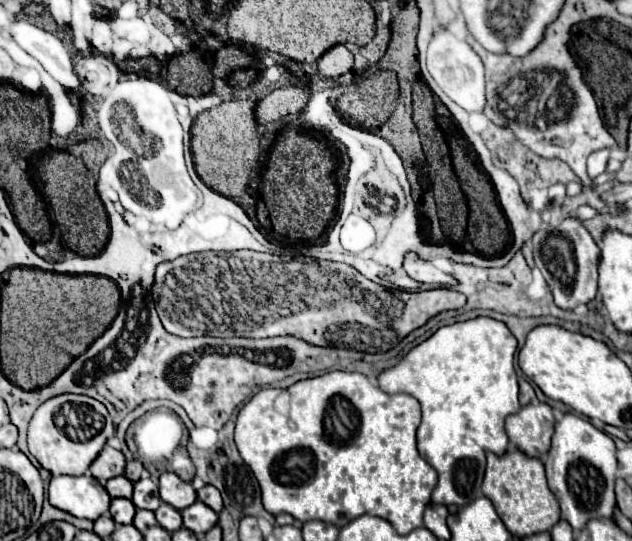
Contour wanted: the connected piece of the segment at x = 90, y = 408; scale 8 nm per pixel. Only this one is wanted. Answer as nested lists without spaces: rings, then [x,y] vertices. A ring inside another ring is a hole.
[[[60,394],[46,400],[34,412],[28,428],[28,448],[40,466],[50,474],[82,476],[115,432],[116,427],[104,404],[90,396]]]

